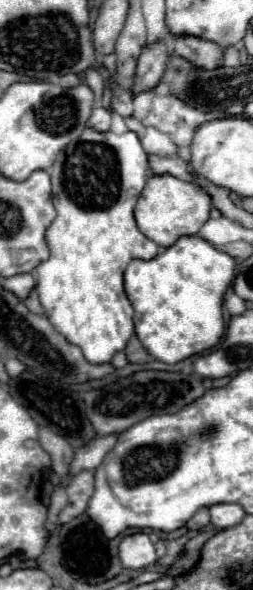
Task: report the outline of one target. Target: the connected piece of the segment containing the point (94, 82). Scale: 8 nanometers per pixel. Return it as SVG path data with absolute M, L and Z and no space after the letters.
M96 69L86 71L86 85L94 91L94 93L104 93L104 81L102 75Z

